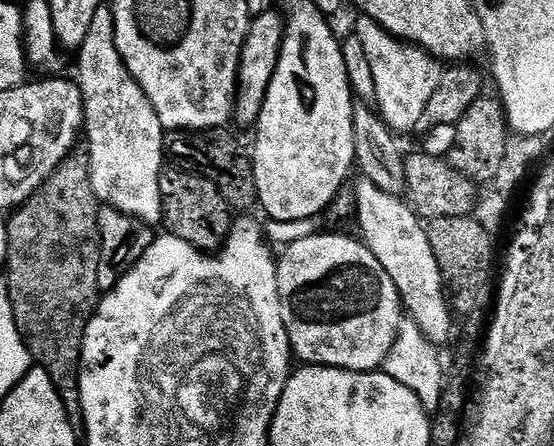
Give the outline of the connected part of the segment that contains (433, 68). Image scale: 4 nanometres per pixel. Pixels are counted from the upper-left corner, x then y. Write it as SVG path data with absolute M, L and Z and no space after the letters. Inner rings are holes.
M361 20L355 30L355 37L362 42L371 66L375 84L374 99L381 113L380 121L394 135L414 133L441 79L442 67L438 59L412 44L394 38L376 22Z

